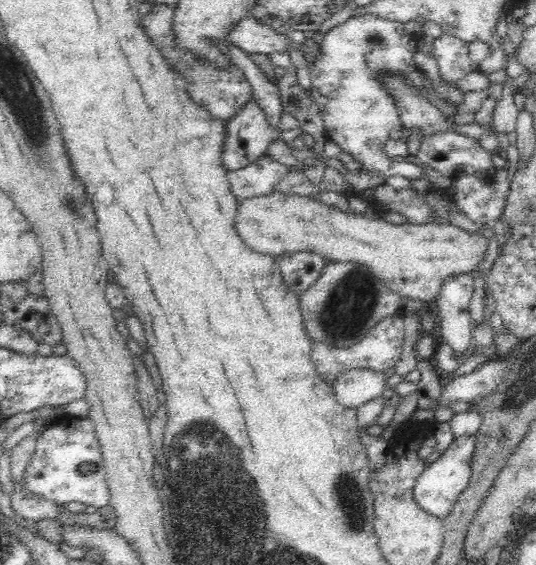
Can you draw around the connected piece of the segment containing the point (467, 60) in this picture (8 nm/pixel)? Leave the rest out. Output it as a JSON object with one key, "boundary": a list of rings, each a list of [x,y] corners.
{"boundary":[[[442,32],[438,38],[434,38],[431,56],[434,57],[439,74],[444,81],[459,84],[463,82],[465,76],[478,70],[478,66],[473,68],[469,43],[449,32]]]}

